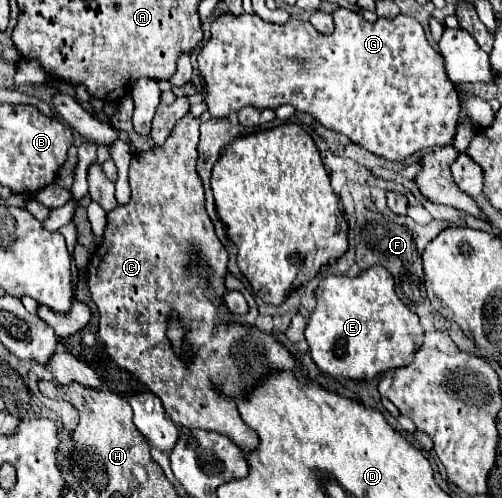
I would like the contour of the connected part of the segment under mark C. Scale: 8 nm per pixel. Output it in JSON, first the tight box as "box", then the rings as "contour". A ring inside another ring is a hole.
{"box":[87,114,305,452],"contour":[[[185,114],[171,130],[169,138],[165,140],[165,144],[161,146],[153,146],[151,150],[147,152],[139,152],[133,156],[131,160],[131,166],[129,166],[129,184],[131,184],[131,200],[129,204],[121,206],[121,208],[115,208],[109,212],[109,224],[107,224],[107,230],[105,230],[105,238],[103,238],[103,244],[93,252],[91,256],[91,262],[87,266],[89,270],[89,292],[91,292],[91,300],[97,304],[97,310],[99,310],[99,336],[101,340],[105,342],[105,348],[109,352],[109,356],[125,370],[133,372],[155,396],[159,396],[159,400],[163,402],[163,408],[167,412],[167,416],[177,424],[177,426],[187,426],[187,428],[201,428],[201,430],[215,430],[223,436],[227,436],[229,440],[233,440],[233,444],[239,444],[239,448],[251,452],[257,444],[257,438],[255,434],[241,422],[241,416],[235,408],[235,396],[245,396],[251,386],[255,384],[255,380],[259,380],[261,376],[265,376],[269,370],[287,370],[287,368],[293,368],[297,378],[299,380],[305,380],[305,372],[301,370],[301,366],[297,364],[297,360],[287,352],[285,346],[281,346],[273,336],[265,334],[265,332],[249,332],[245,330],[245,326],[241,324],[225,324],[225,316],[229,314],[229,310],[223,306],[221,302],[221,296],[225,294],[225,286],[223,286],[223,278],[227,274],[227,252],[223,248],[223,244],[219,242],[217,234],[215,234],[215,228],[213,228],[213,222],[205,210],[205,196],[203,196],[203,184],[197,176],[197,170],[195,170],[195,162],[197,162],[197,142],[199,142],[199,118],[191,116],[191,114]],[[169,310],[177,310],[181,316],[189,316],[189,340],[193,342],[193,352],[195,356],[191,358],[191,366],[187,368],[181,360],[181,356],[175,356],[165,332],[167,332],[167,312]]]}

